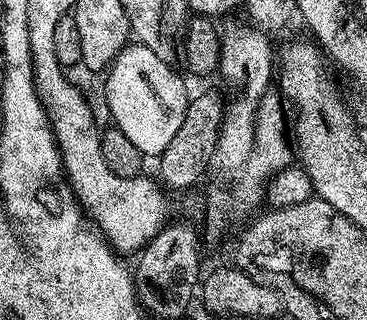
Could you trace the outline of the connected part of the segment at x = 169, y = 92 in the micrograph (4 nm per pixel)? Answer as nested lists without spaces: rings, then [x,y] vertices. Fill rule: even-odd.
[[[131,42],[105,73],[106,101],[113,127],[124,130],[124,135],[146,158],[161,156],[168,142],[176,138],[180,122],[184,122],[186,84],[170,67],[167,61],[156,58],[148,46]]]

